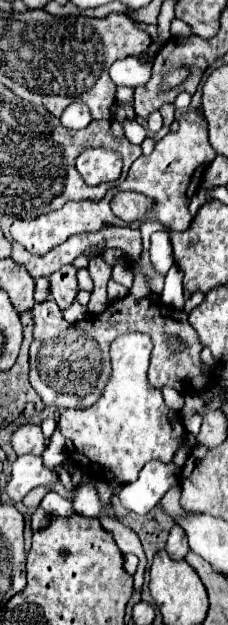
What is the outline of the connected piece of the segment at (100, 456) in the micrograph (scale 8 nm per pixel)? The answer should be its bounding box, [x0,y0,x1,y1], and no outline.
[60,334,184,482]

